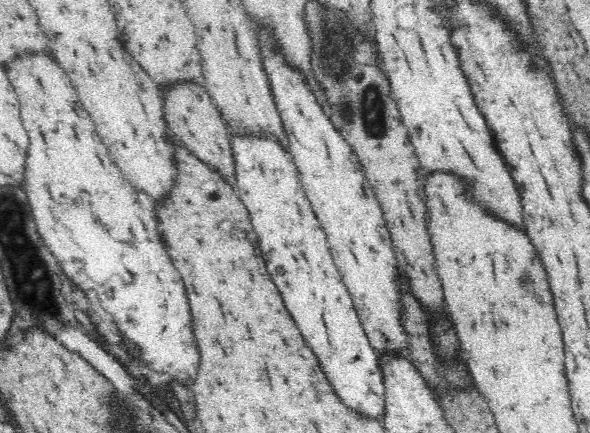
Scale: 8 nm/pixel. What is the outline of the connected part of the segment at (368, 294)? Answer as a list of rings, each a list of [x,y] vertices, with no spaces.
[[[260,30],[258,36],[264,68],[288,137],[288,151],[292,153],[300,183],[324,230],[335,265],[359,313],[368,340],[378,355],[393,350],[408,357],[408,333],[400,321],[399,264],[383,210],[364,175],[362,162],[308,90],[304,76],[286,66],[284,58],[274,50],[270,32]]]

